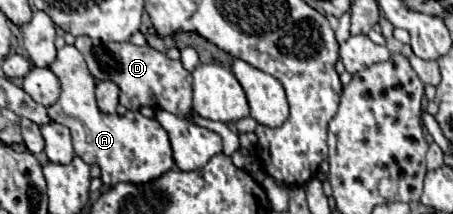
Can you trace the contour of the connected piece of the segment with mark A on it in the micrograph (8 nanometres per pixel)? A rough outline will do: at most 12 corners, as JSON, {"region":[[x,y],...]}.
{"region":[[74,46],[50,70],[50,118],[102,182],[142,184],[174,168],[166,130],[140,112],[102,114]]}

